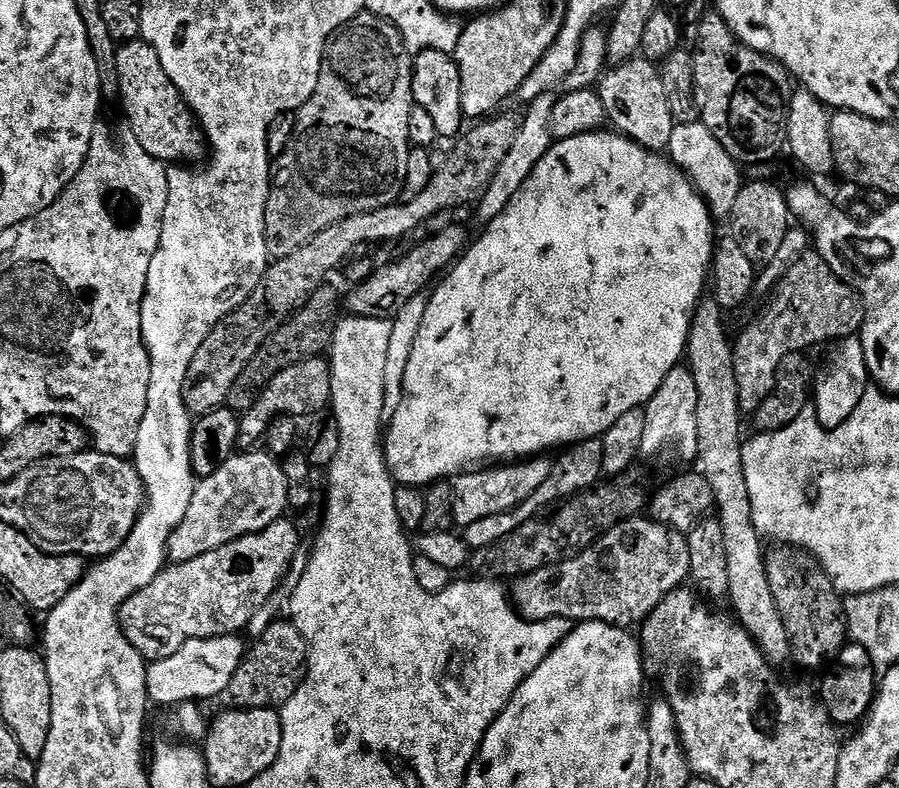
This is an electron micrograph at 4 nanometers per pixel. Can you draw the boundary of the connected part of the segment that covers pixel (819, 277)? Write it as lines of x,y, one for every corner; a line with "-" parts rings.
815,251
805,252
792,263
770,299
772,301
761,310
760,317
741,330
740,337
735,337
732,346
734,378
738,378
738,402
744,414
755,414
758,406
766,402
774,390
778,362
782,362
786,354
804,352
815,344
827,345
846,336
857,335
860,330
856,293
849,284
844,284
835,276

